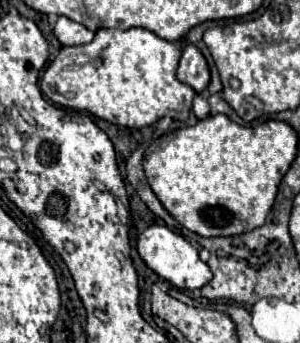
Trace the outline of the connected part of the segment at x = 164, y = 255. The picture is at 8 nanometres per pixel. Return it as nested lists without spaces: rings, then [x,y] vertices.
[[[153,225],[153,227],[145,229],[139,235],[137,251],[149,269],[153,269],[159,277],[167,279],[177,289],[201,289],[203,285],[207,285],[211,281],[211,271],[209,271],[207,263],[203,263],[199,259],[197,249],[189,241],[185,241],[181,235],[167,229],[165,225]]]

